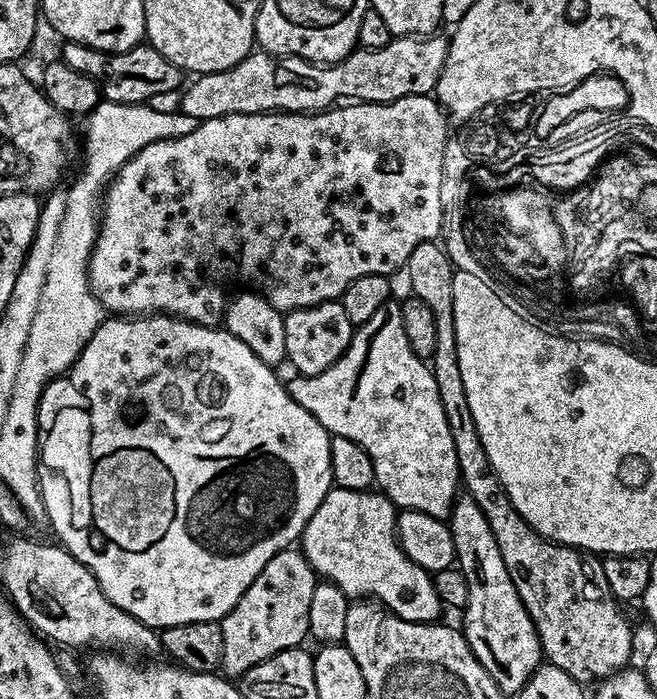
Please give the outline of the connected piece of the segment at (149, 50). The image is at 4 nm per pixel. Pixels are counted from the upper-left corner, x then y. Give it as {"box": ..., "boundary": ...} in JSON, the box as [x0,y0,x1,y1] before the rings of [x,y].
{"box":[62,42,182,104],"boundary":[[[68,42],[63,45],[62,59],[74,70],[85,72],[92,77],[100,85],[105,100],[143,104],[154,94],[163,94],[181,87],[182,69],[174,66],[174,62],[170,62],[162,53],[150,46],[137,46],[129,52],[113,54],[100,52],[96,48],[87,48],[85,44]]]}

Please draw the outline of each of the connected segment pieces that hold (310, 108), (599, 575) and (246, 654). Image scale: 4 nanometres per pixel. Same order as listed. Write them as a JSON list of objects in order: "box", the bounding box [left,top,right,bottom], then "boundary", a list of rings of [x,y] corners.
[{"box":[179,34,448,120],"boundary":[[[433,34],[423,38],[401,36],[381,48],[353,50],[336,64],[314,64],[297,56],[277,58],[263,50],[253,50],[231,70],[206,72],[183,89],[179,111],[199,120],[230,114],[259,112],[322,112],[341,102],[385,104],[407,96],[426,96],[436,91],[436,83],[448,53],[448,40]]]},{"box":[450,426,632,682],"boundary":[[[478,426],[472,428],[472,436],[464,436],[464,432],[456,432],[456,428],[450,428],[450,438],[454,438],[454,454],[458,458],[463,491],[470,498],[474,498],[474,502],[478,502],[482,514],[486,514],[486,522],[490,522],[490,530],[494,530],[498,550],[502,550],[502,562],[506,562],[510,582],[514,582],[514,590],[518,590],[518,598],[522,598],[534,622],[547,663],[566,670],[566,674],[570,674],[577,682],[585,682],[584,680],[596,682],[611,676],[613,672],[621,671],[627,665],[624,663],[632,656],[632,628],[628,625],[627,618],[616,609],[618,601],[606,582],[606,574],[602,570],[592,570],[589,574],[592,584],[584,584],[584,574],[589,570],[583,560],[585,557],[575,548],[539,536],[522,518],[522,514],[514,510],[482,446]]]},{"box":[219,547,318,678],"boundary":[[[295,547],[284,548],[250,582],[246,594],[219,621],[222,630],[222,656],[220,668],[228,678],[239,678],[250,666],[266,662],[274,654],[287,648],[301,647],[309,639],[308,623],[310,622],[310,598],[318,577],[312,571],[303,551]]]}]

